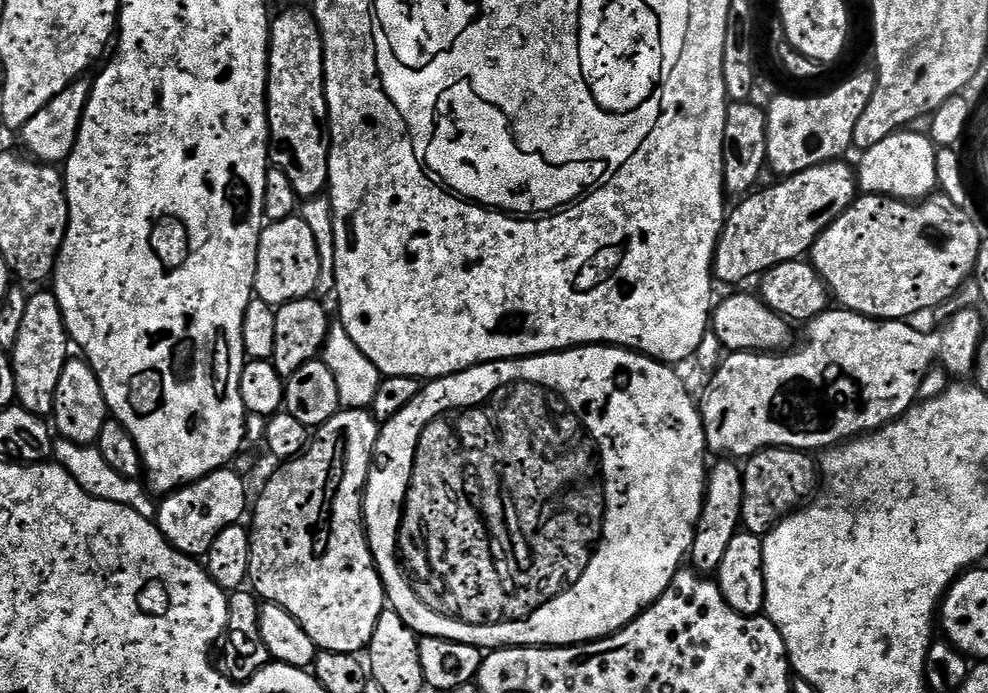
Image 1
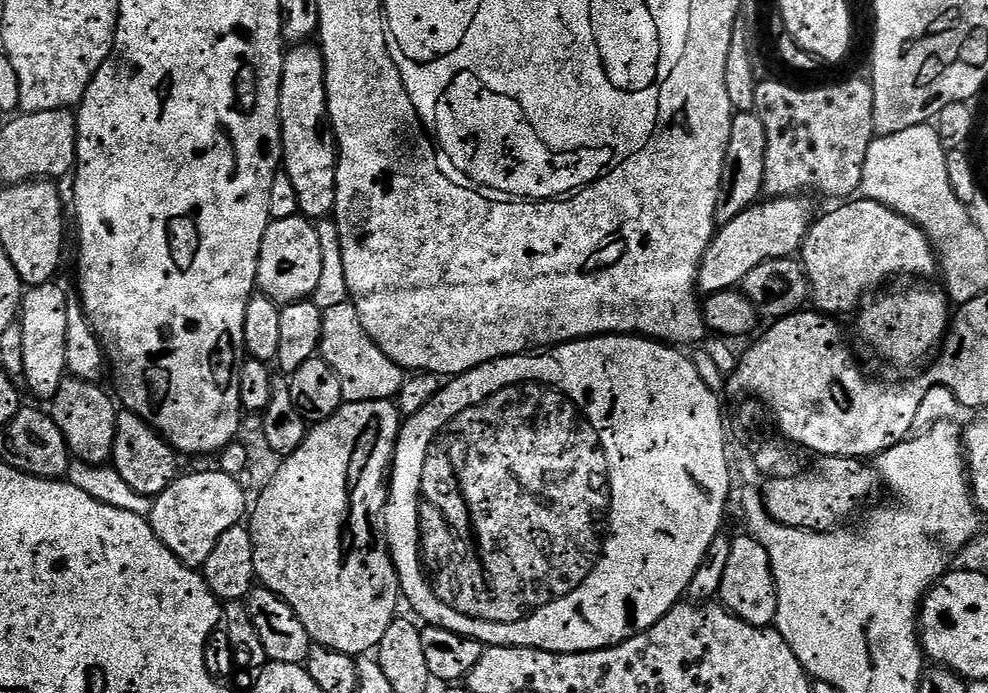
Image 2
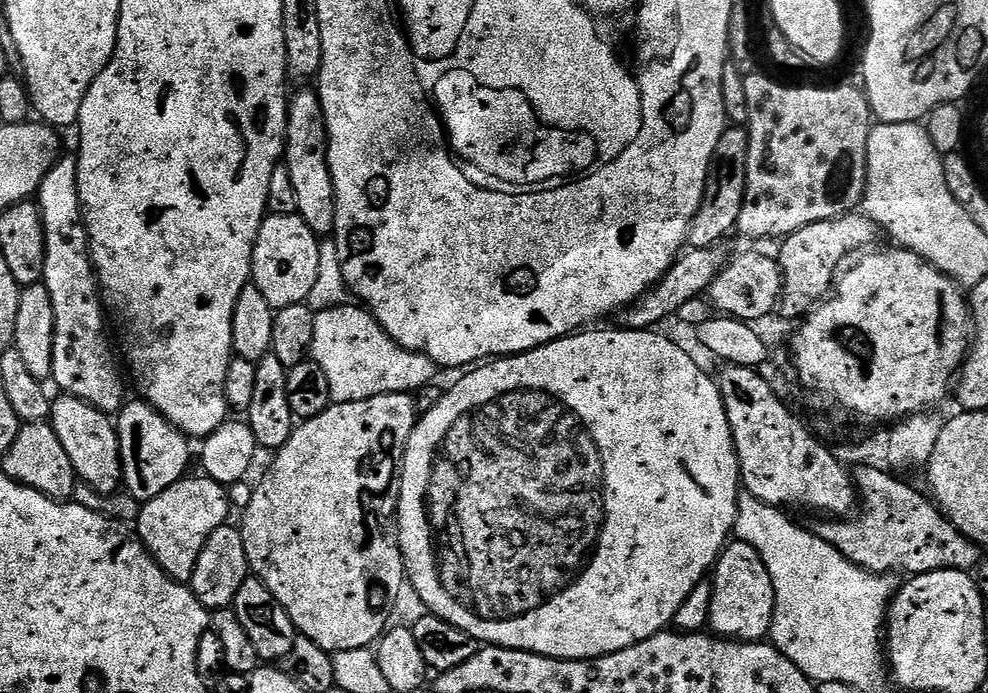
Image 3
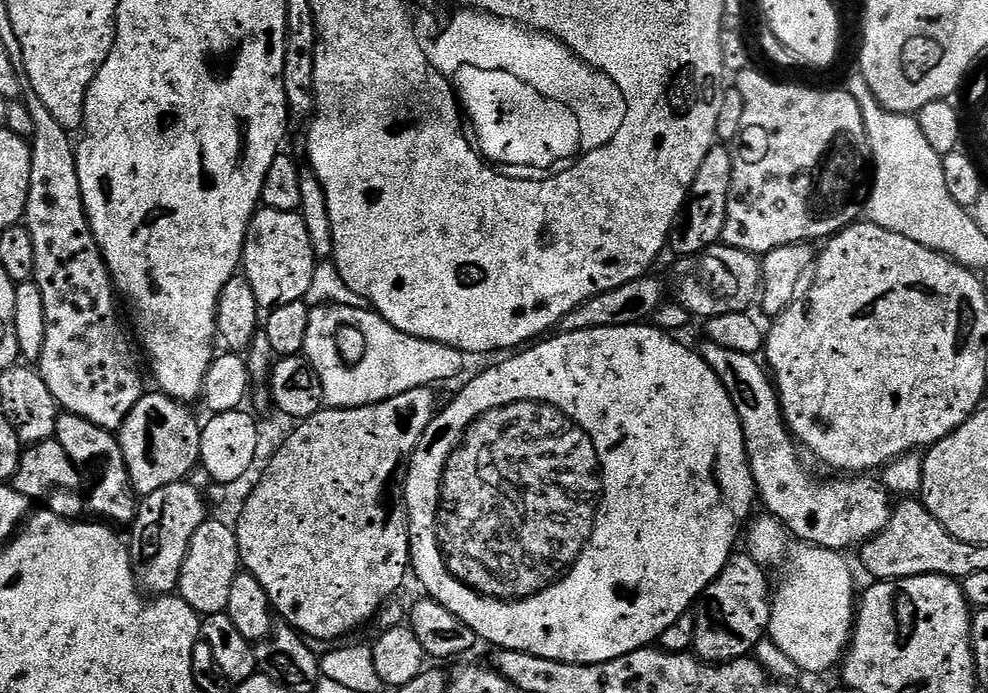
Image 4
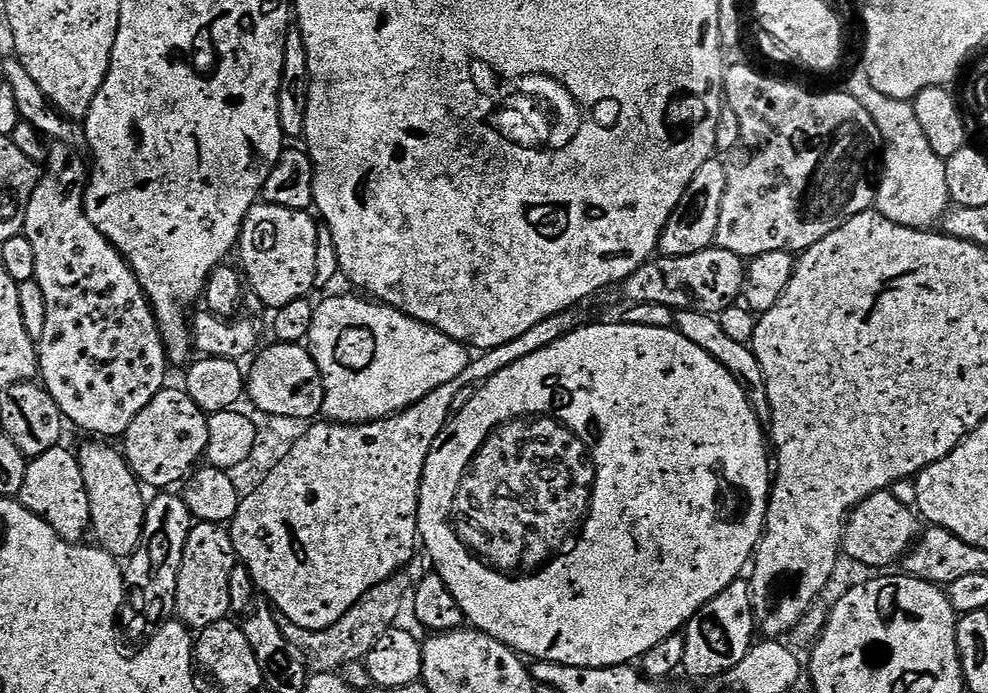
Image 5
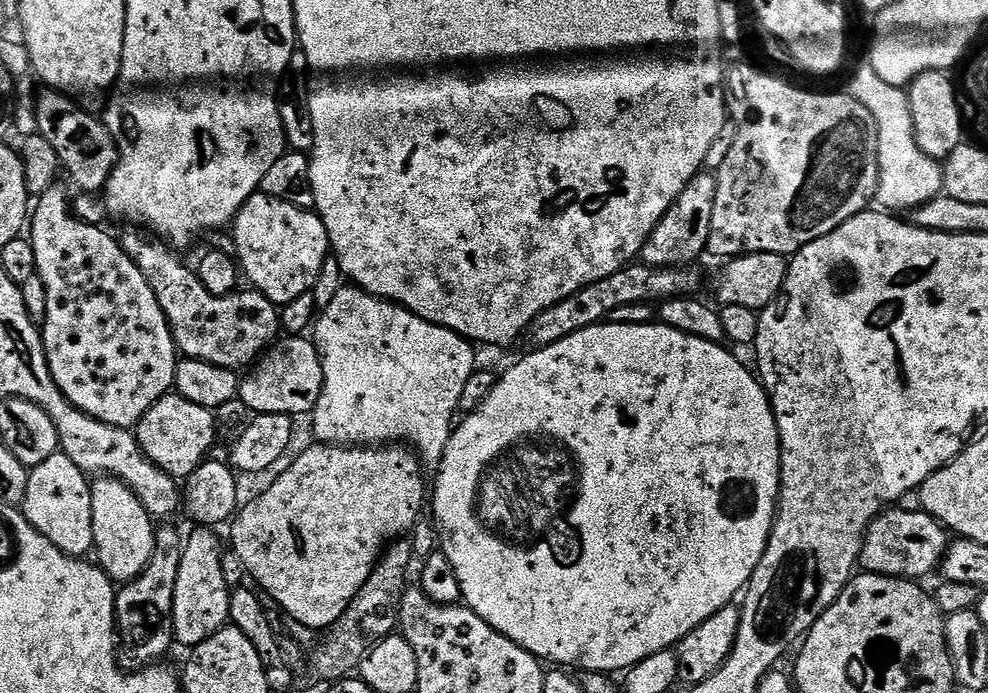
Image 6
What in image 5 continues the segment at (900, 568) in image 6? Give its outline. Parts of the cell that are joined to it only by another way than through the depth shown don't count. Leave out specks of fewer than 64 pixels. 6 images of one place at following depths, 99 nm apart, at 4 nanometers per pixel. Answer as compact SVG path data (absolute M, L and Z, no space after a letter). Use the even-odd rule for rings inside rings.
M890 490L870 494L852 511L844 525L842 552L845 557L857 560L868 568L888 570L892 563L903 561L921 535L921 521L913 509L894 498Z

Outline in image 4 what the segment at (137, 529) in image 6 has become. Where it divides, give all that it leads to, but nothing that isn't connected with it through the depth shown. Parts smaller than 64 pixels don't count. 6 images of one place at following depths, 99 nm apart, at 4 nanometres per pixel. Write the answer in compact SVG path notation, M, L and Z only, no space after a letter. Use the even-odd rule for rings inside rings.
M72 412L57 415L54 438L64 447L77 469L85 477L92 476L92 489L88 496L86 492L86 504L100 515L97 517L113 525L131 525L138 511L138 496L132 487L132 479L128 476L128 468L124 465L119 439L109 429L99 428L94 422L75 416Z

